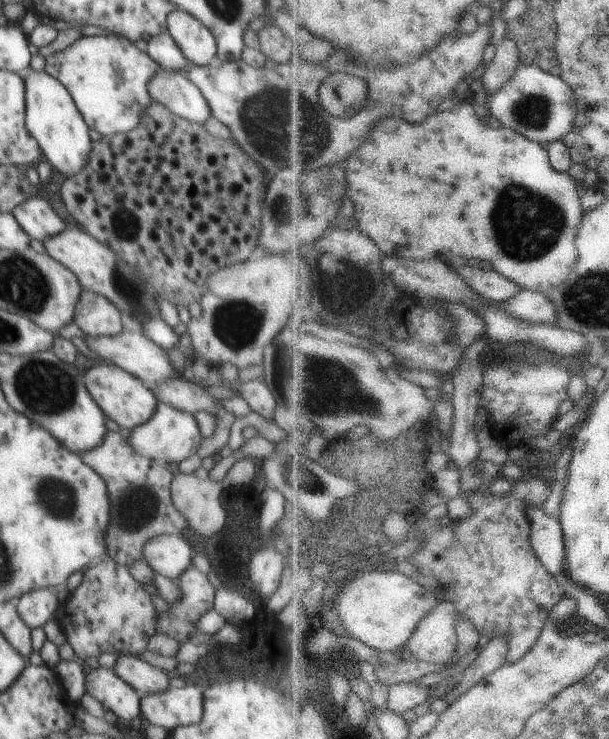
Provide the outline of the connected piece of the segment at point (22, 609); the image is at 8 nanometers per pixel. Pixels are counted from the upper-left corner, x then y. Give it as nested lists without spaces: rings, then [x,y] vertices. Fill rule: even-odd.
[[[58,589],[33,590],[15,601],[18,614],[30,630],[44,628],[45,623],[52,618],[52,614],[56,614],[59,604],[58,594],[56,594]]]

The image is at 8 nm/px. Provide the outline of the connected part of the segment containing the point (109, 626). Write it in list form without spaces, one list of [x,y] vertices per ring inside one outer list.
[[[107,555],[85,570],[65,611],[67,612],[59,616],[62,620],[71,622],[68,622],[68,628],[64,630],[66,641],[74,650],[76,658],[83,663],[88,663],[103,653],[119,651],[139,657],[144,653],[148,640],[156,633],[156,610],[149,592],[145,591],[141,583],[134,580],[126,565],[116,564]]]

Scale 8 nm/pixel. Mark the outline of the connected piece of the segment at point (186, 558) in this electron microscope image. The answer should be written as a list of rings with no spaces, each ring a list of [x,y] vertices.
[[[167,534],[154,536],[144,544],[142,561],[147,562],[155,574],[176,579],[182,576],[184,568],[191,566],[193,555],[193,547],[185,536]]]

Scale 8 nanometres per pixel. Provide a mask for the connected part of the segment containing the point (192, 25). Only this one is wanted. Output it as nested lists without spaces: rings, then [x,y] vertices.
[[[179,8],[167,17],[167,32],[191,64],[208,65],[218,53],[211,31],[196,17]]]

